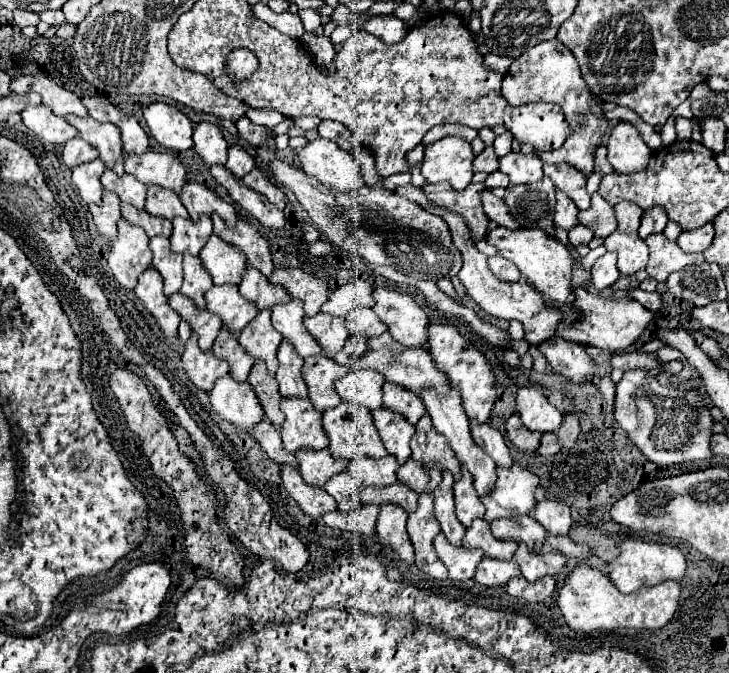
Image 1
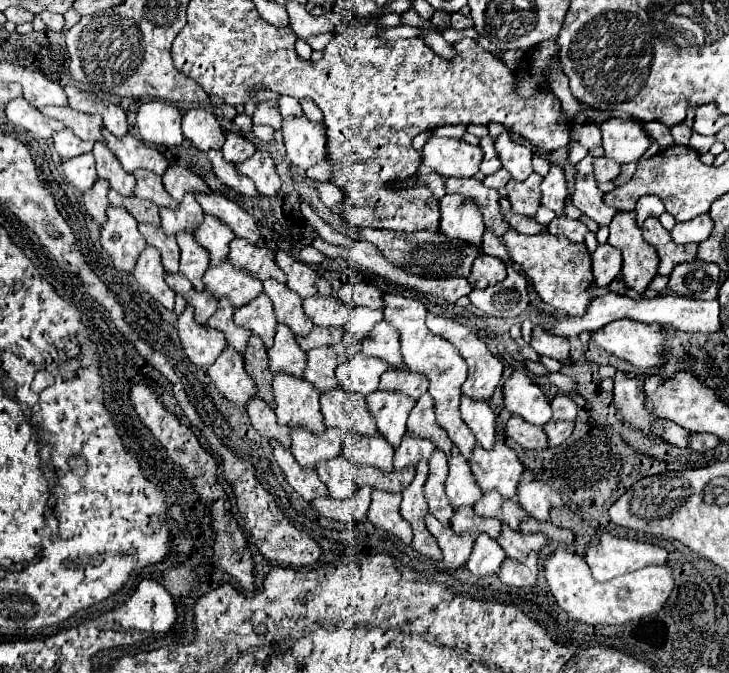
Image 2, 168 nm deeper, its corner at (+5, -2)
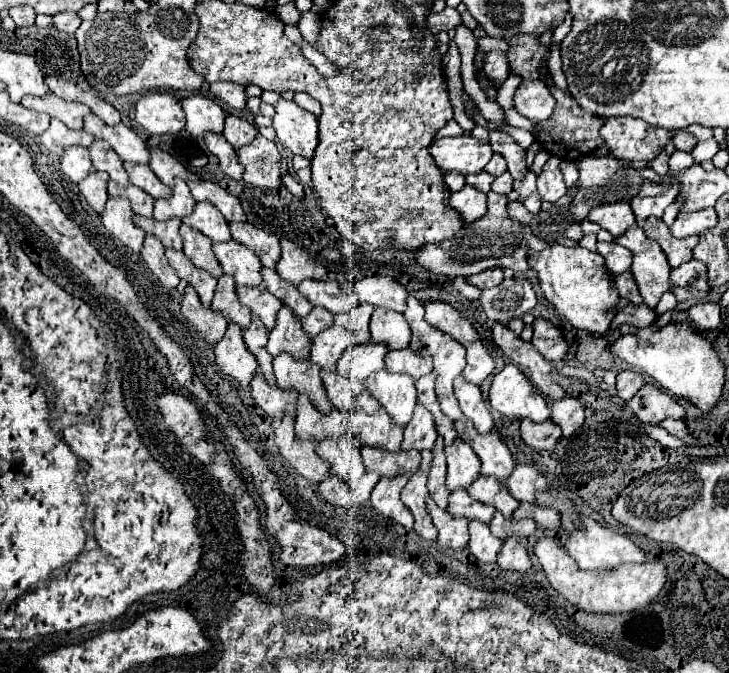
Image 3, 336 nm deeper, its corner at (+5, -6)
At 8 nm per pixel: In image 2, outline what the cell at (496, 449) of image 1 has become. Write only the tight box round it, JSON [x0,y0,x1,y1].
[461,396,495,450]

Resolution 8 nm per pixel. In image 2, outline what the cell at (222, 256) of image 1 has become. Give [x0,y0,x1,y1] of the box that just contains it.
[195,214,235,266]

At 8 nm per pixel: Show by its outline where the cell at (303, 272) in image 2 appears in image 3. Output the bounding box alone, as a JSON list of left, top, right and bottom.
[275,238,327,284]

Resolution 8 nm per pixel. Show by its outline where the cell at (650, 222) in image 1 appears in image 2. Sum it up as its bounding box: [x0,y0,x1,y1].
[635,196,665,226]

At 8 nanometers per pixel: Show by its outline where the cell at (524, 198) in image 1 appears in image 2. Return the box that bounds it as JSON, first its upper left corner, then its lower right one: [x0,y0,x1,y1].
[505,172,541,218]

